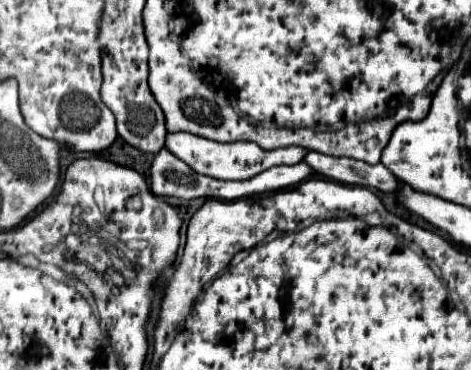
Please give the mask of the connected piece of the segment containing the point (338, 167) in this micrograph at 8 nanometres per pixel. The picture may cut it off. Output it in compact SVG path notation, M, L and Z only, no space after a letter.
M310 151L304 161L316 173L348 185L360 185L360 187L368 185L382 193L396 193L402 185L402 181L382 163L368 165L364 161L356 161L348 157L328 157L316 151Z

